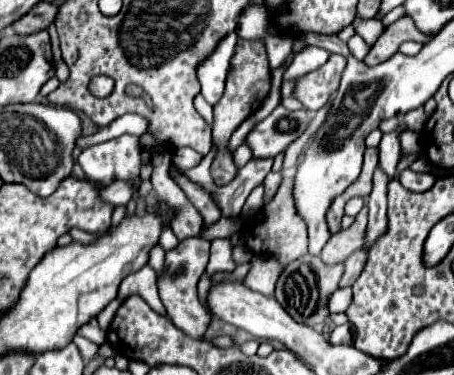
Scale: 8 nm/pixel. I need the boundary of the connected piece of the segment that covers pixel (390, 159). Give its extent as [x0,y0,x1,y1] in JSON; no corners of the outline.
[380,131,400,179]

